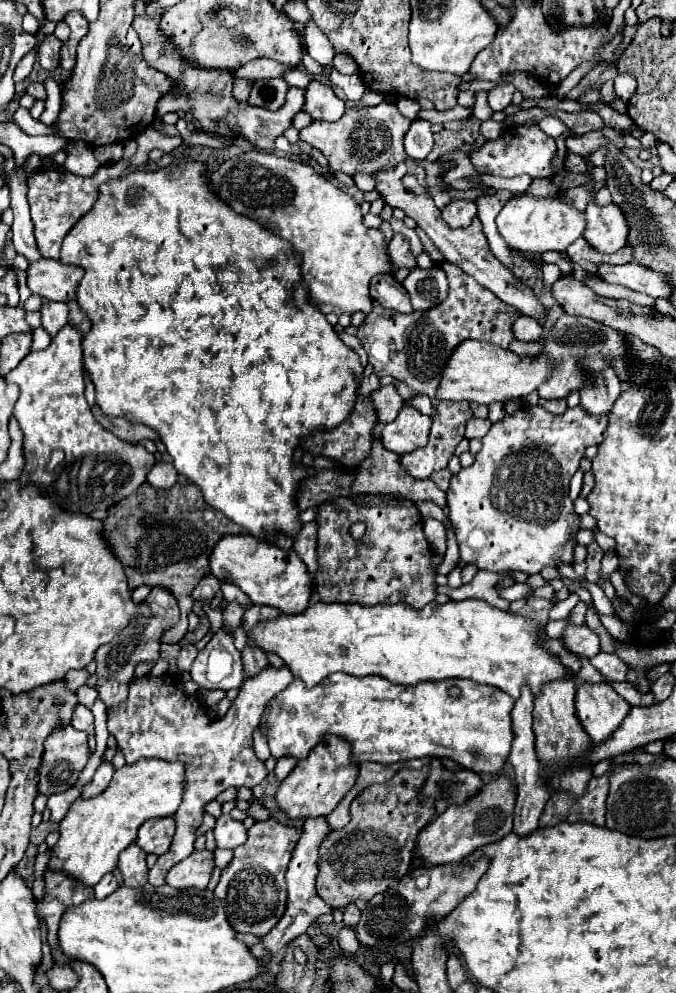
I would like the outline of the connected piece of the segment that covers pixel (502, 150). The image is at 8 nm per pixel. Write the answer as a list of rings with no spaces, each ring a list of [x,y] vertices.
[[[537,124],[517,126],[517,130],[507,130],[497,140],[485,142],[479,150],[469,154],[471,164],[479,174],[493,174],[501,178],[515,178],[523,174],[531,178],[549,178],[553,156],[555,156],[555,140],[547,136]]]

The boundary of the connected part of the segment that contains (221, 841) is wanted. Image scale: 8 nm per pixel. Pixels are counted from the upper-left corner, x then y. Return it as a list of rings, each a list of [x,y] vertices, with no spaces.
[[[221,814],[217,818],[217,826],[213,830],[217,848],[237,848],[247,840],[247,830],[241,822],[233,820],[229,814]]]

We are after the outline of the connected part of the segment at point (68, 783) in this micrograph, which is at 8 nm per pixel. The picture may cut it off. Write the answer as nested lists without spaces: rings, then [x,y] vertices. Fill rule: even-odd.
[[[73,726],[55,728],[45,738],[45,750],[39,766],[39,794],[57,794],[69,790],[89,760],[87,732]]]

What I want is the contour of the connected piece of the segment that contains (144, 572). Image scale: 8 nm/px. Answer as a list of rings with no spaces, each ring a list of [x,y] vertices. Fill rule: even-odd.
[[[143,482],[135,490],[135,494],[113,504],[107,510],[107,518],[103,520],[103,538],[107,540],[115,558],[119,558],[119,562],[123,564],[129,588],[135,590],[143,584],[151,586],[151,588],[165,588],[177,598],[181,618],[175,626],[164,632],[161,637],[161,644],[177,643],[187,633],[188,615],[193,610],[193,600],[189,598],[189,594],[191,594],[191,588],[195,588],[195,584],[203,576],[209,574],[209,554],[211,554],[211,548],[215,548],[215,534],[217,534],[217,540],[219,540],[225,534],[241,534],[241,532],[245,532],[245,530],[239,528],[223,512],[211,508],[203,500],[201,490],[193,482],[187,482],[183,486],[175,484],[173,488],[167,488],[167,490],[157,490],[149,482]]]

